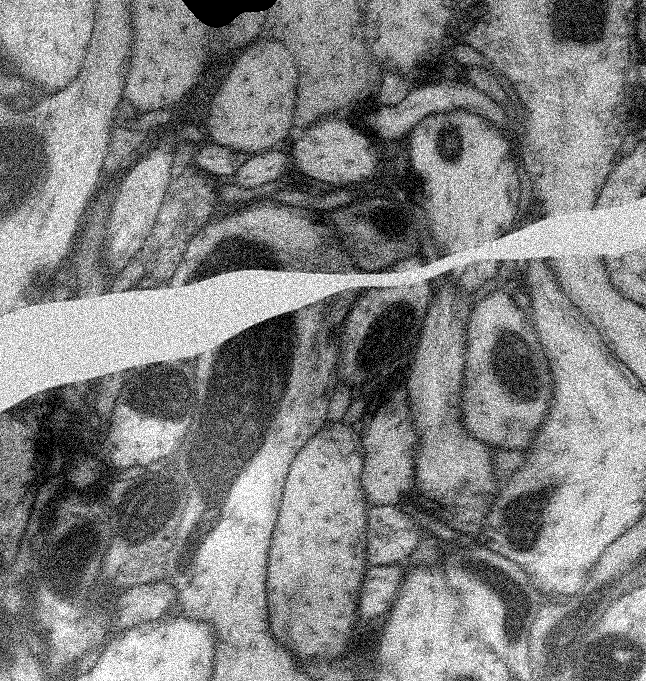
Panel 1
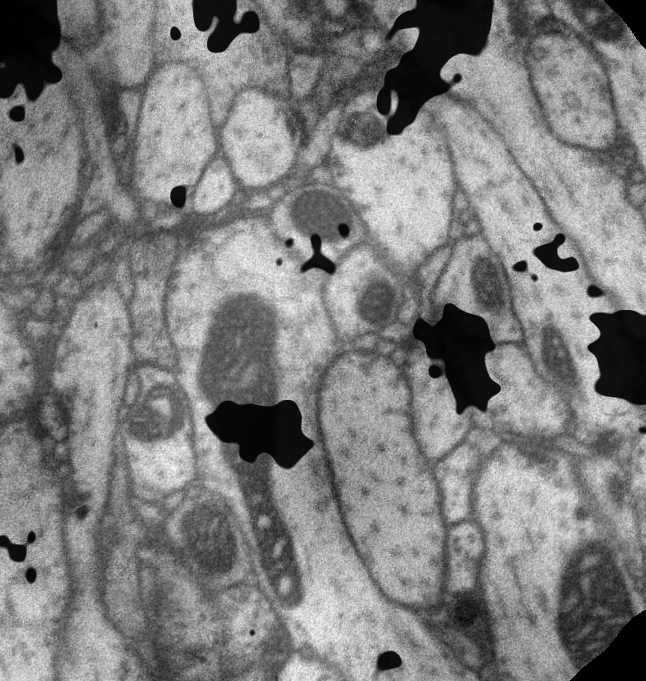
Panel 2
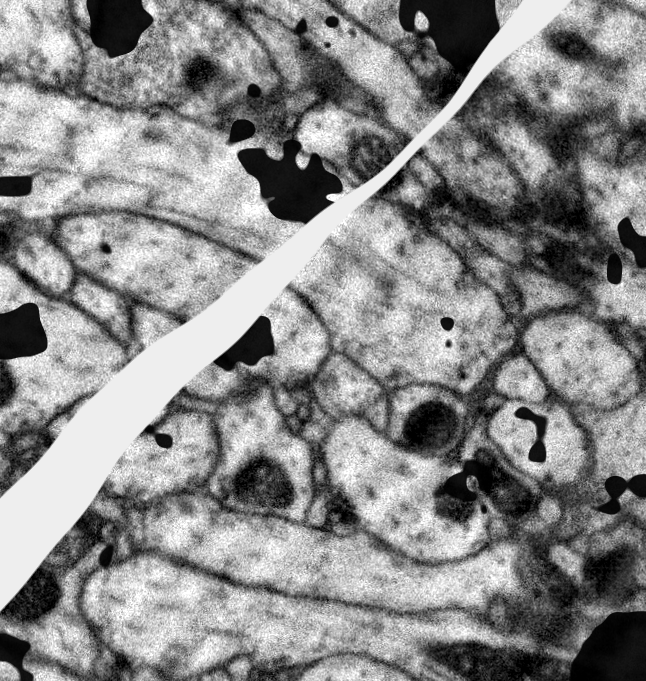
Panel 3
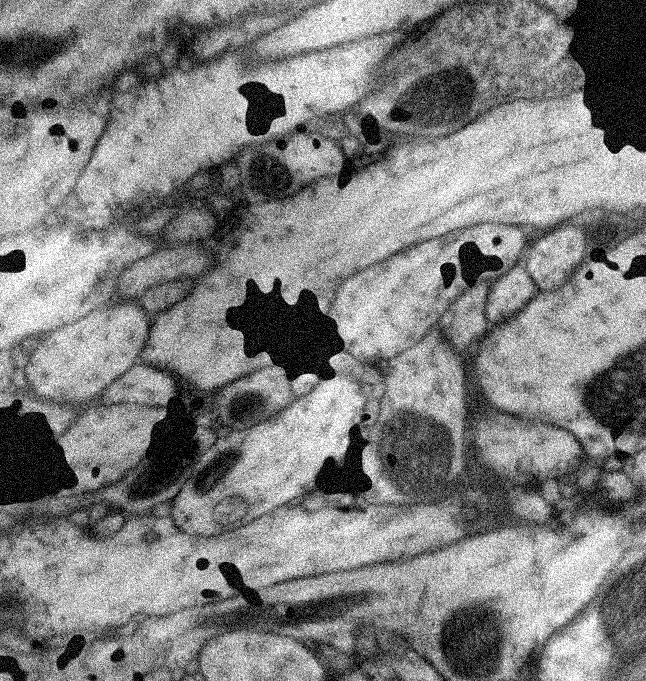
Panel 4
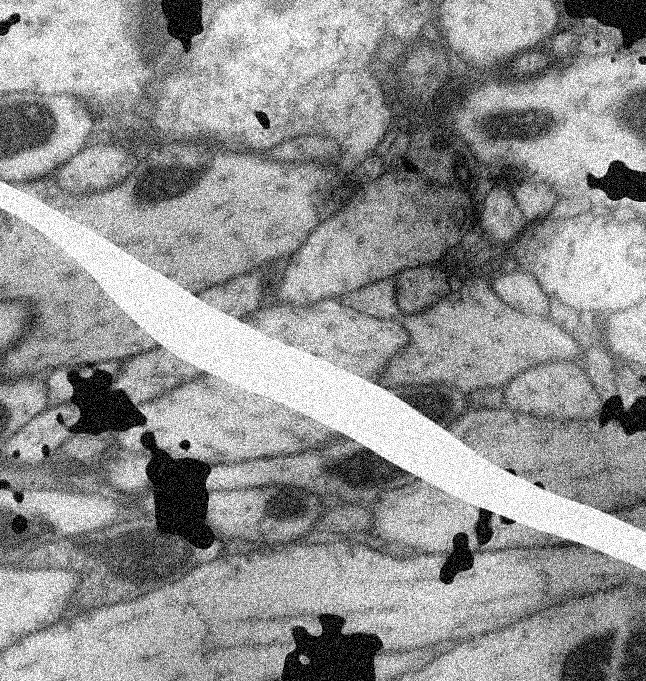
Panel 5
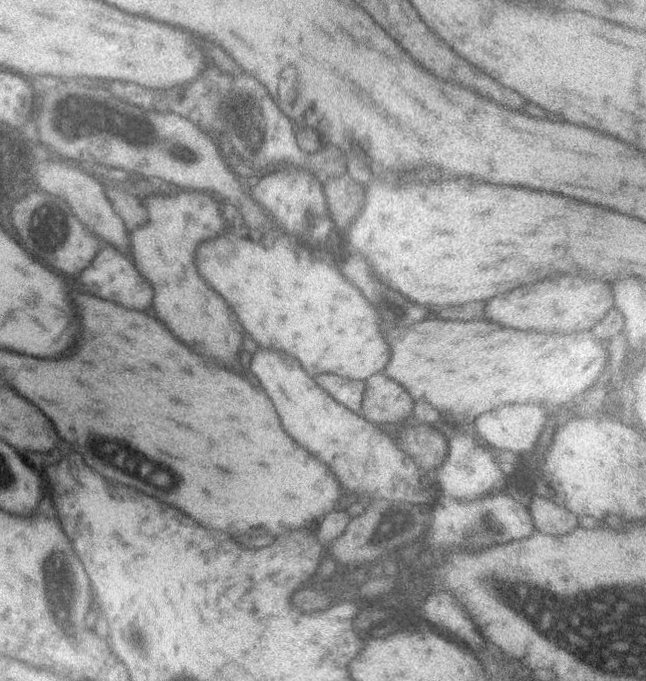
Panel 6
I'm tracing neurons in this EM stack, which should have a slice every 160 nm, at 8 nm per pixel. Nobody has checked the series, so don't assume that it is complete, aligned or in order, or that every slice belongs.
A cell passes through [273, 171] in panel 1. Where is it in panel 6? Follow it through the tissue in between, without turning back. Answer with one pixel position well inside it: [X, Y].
[512, 428]

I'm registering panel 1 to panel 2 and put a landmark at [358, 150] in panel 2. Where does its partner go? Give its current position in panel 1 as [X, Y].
[429, 173]

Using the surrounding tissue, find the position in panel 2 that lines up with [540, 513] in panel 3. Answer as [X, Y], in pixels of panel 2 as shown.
[302, 71]

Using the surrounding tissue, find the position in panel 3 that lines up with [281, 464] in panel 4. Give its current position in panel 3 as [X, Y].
[388, 488]

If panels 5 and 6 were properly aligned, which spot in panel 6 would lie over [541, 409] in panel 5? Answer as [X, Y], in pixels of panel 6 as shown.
[555, 297]

